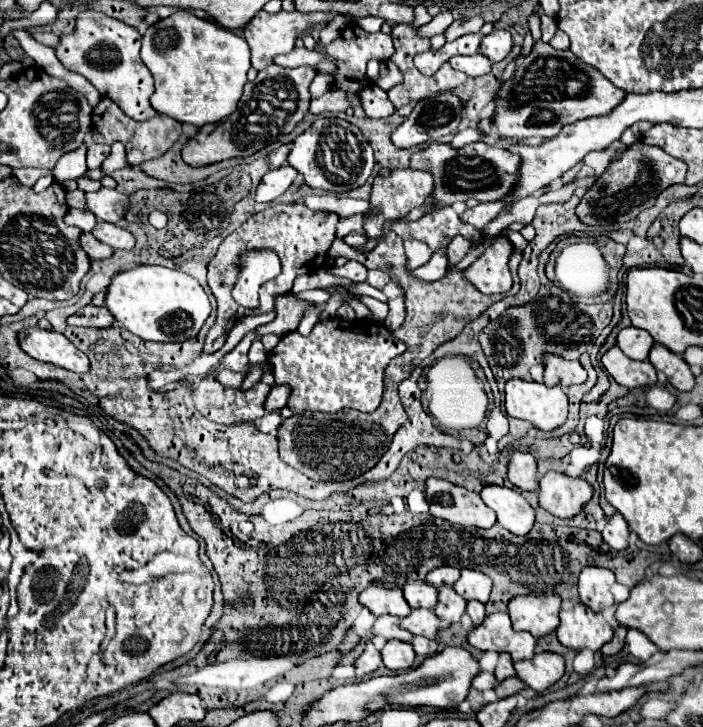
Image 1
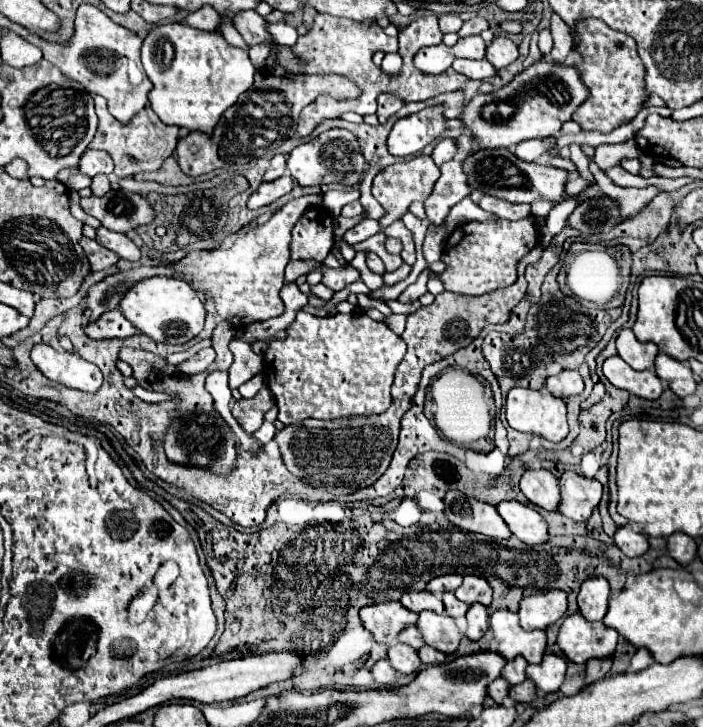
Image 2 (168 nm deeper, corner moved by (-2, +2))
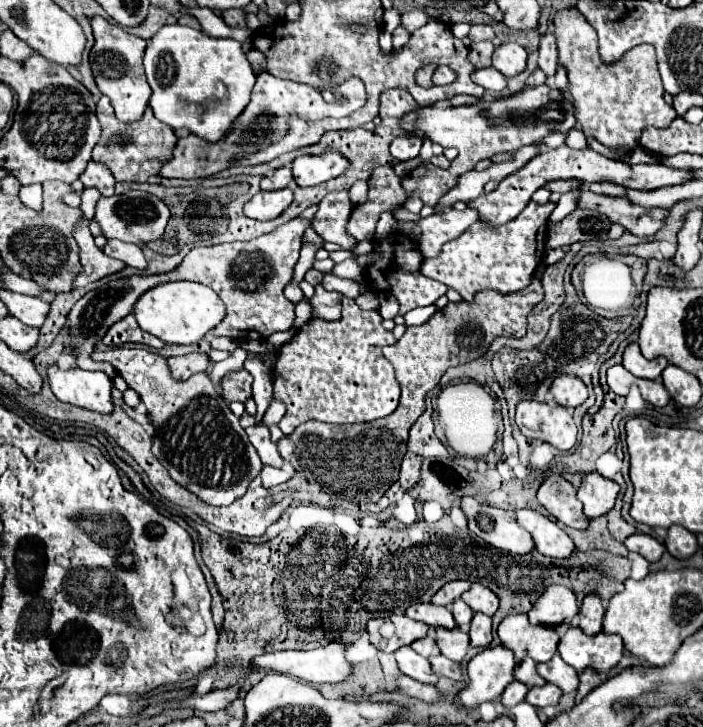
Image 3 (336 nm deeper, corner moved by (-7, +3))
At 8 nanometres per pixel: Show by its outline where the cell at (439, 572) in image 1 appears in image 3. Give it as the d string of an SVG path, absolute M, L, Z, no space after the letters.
M452 581L450 585L444 585L434 597L432 597L432 603L434 605L450 605L454 599L458 599L464 591L470 589L470 581Z

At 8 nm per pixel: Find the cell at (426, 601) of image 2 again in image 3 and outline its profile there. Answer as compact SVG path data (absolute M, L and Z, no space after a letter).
M414 603L408 607L406 615L414 621L422 621L432 629L454 629L454 617L450 613L448 607L442 605L434 605L434 603Z

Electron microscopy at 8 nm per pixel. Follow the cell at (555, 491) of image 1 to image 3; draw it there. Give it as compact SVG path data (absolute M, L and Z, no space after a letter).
M588 473L582 477L578 499L584 505L586 517L594 519L608 513L614 507L618 493L620 493L620 485L616 481L606 479L600 473Z

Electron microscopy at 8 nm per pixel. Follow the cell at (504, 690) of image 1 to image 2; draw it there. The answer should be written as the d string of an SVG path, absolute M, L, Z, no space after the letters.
M525 680L521 684L515 684L515 686L509 688L509 698L513 702L531 702L535 696L537 696L537 688L529 680Z

